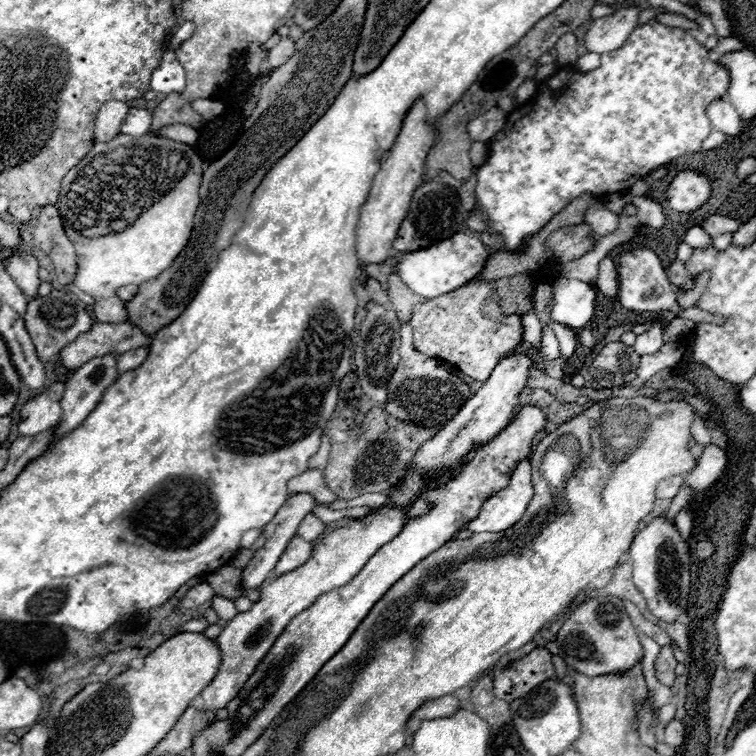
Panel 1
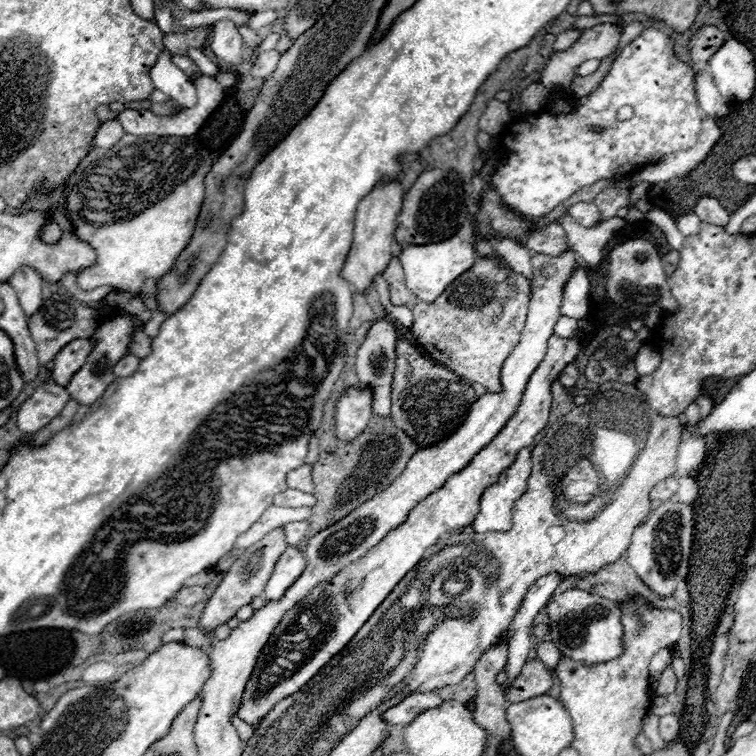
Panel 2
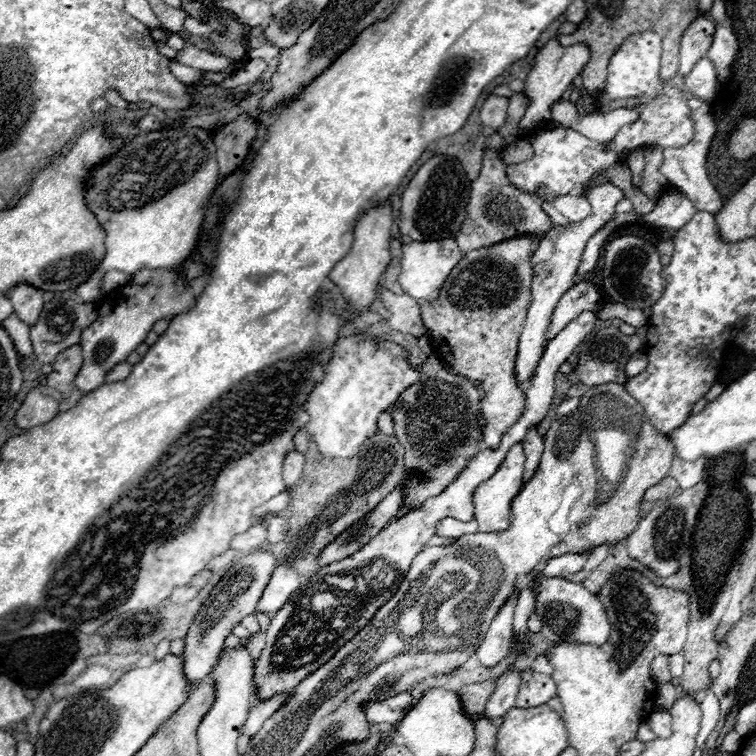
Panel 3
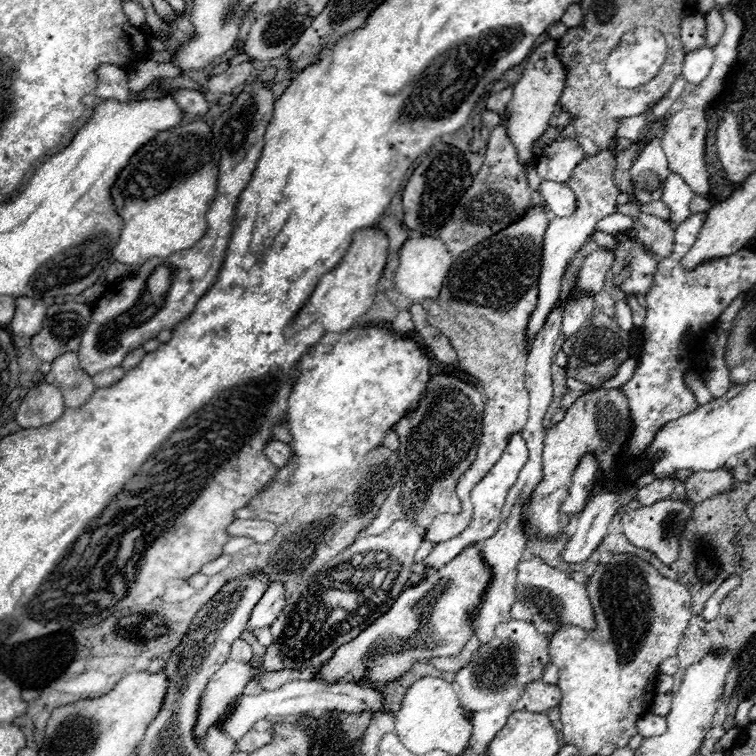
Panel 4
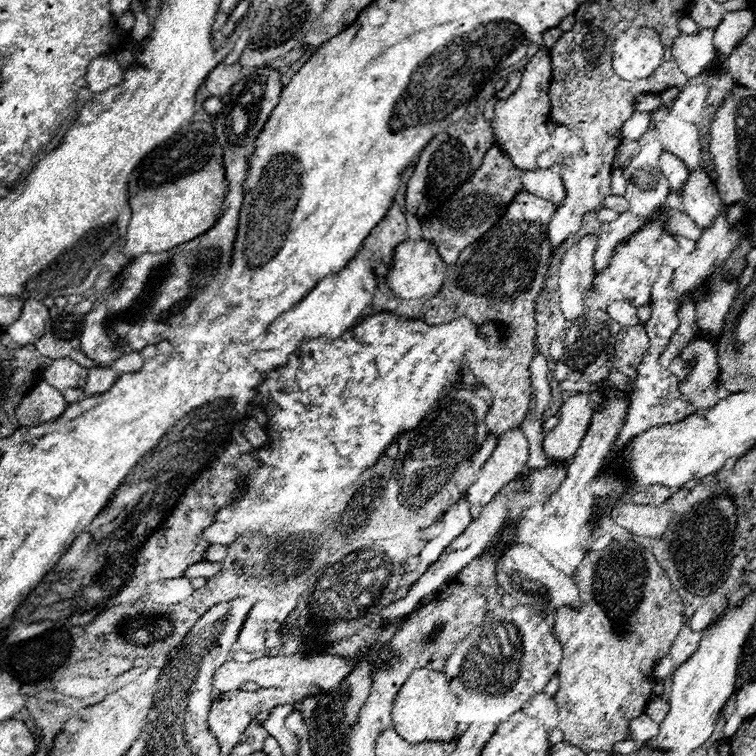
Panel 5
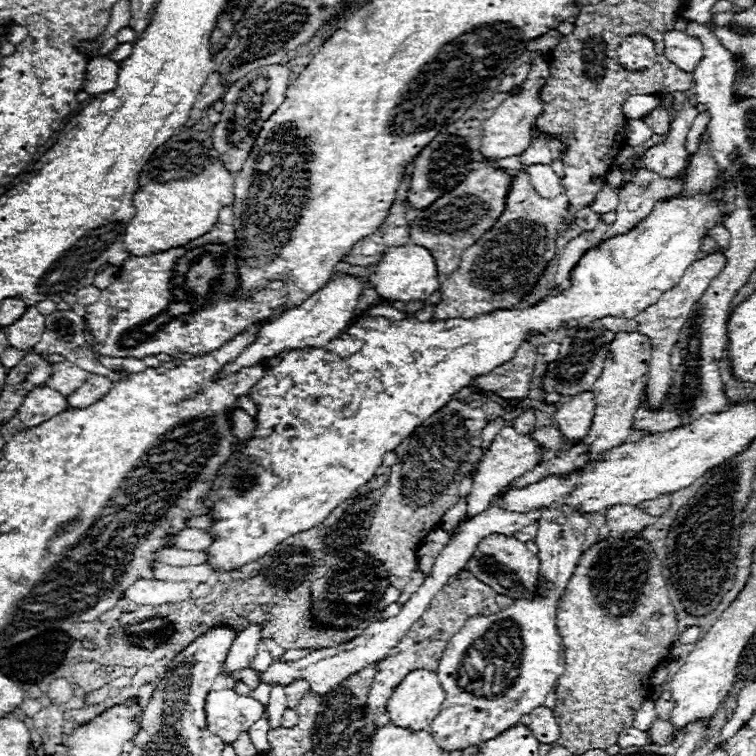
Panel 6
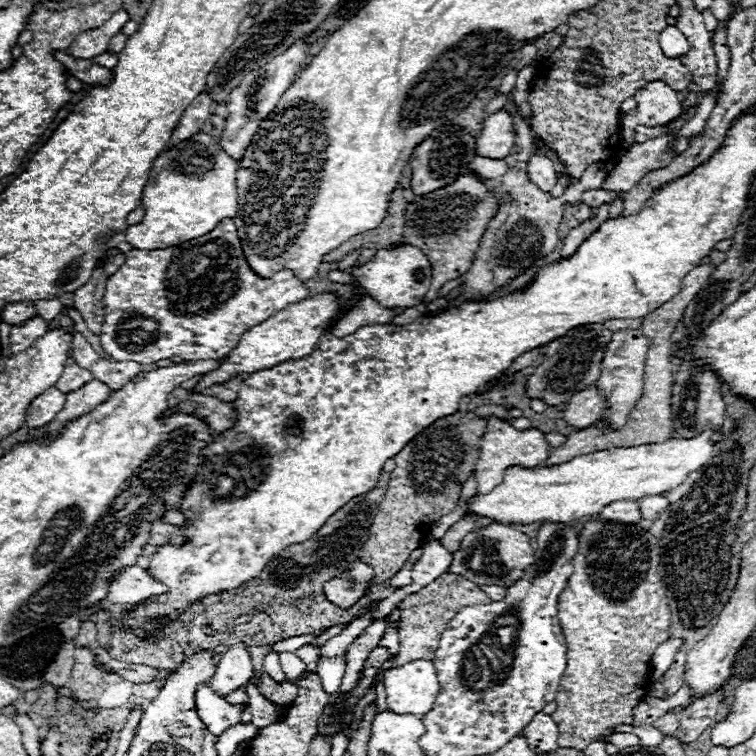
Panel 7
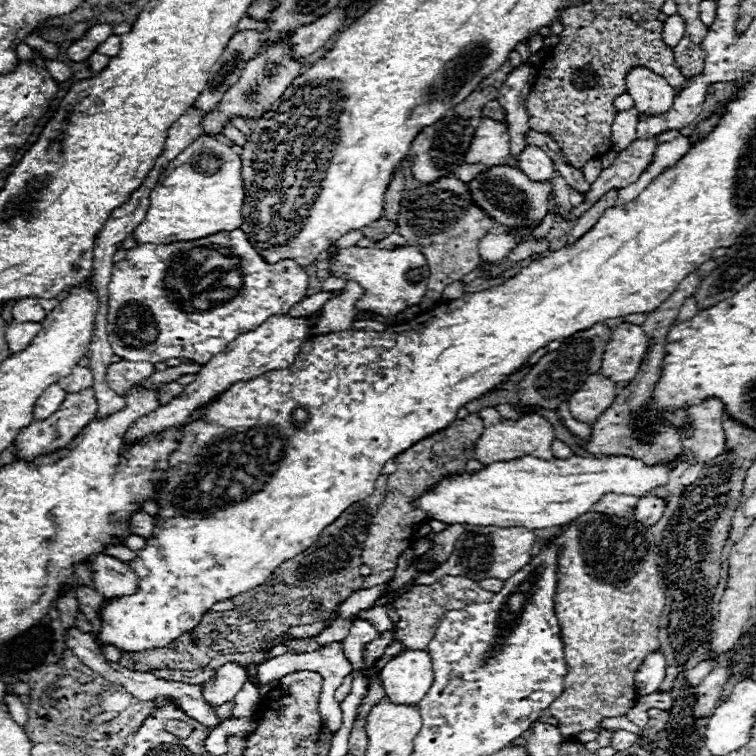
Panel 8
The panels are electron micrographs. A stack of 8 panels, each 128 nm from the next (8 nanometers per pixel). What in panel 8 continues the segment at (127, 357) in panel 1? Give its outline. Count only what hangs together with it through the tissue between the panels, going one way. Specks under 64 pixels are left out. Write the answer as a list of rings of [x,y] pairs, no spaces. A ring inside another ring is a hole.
[[[86,388],[82,392],[76,392],[76,394],[68,394],[66,400],[62,402],[62,408],[58,412],[54,412],[54,416],[46,418],[46,420],[32,420],[30,426],[22,428],[18,438],[16,438],[16,456],[18,458],[26,458],[26,460],[32,460],[34,456],[38,454],[48,454],[48,452],[54,452],[58,448],[64,448],[70,444],[70,440],[96,416],[98,412],[98,402],[96,402],[96,396],[94,396],[94,388]]]

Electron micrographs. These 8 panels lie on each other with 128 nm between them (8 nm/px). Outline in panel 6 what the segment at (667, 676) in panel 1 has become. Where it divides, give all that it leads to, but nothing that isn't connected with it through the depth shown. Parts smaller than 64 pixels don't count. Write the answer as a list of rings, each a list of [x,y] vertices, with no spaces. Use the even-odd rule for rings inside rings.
[[[656,720],[652,726],[650,726],[650,736],[656,744],[668,744],[674,736],[672,736],[672,724],[670,722],[664,722],[664,720]]]

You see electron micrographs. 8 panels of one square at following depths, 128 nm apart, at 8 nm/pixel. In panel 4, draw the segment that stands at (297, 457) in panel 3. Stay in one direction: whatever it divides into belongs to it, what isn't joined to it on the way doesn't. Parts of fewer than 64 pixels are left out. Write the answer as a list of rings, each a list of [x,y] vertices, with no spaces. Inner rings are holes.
[[[272,440],[272,442],[266,446],[264,452],[266,452],[266,458],[268,458],[270,462],[274,462],[278,468],[288,466],[290,460],[292,460],[292,456],[294,456],[292,448],[290,448],[288,444],[284,444],[284,442],[278,442],[278,440]]]

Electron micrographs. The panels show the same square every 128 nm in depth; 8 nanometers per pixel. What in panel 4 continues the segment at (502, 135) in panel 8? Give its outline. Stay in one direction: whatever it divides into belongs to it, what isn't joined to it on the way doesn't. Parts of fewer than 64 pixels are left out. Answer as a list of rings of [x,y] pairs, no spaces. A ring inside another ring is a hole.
[[[548,38],[544,44],[540,44],[530,58],[526,60],[526,68],[522,78],[514,84],[514,96],[506,108],[506,116],[508,116],[508,136],[512,140],[512,144],[516,146],[518,152],[518,160],[520,164],[526,168],[528,174],[528,182],[534,194],[538,194],[538,186],[542,184],[542,178],[536,174],[534,162],[536,156],[532,154],[532,144],[534,140],[544,134],[548,130],[548,122],[560,102],[560,96],[566,88],[566,68],[564,64],[558,60],[556,56],[556,40]]]

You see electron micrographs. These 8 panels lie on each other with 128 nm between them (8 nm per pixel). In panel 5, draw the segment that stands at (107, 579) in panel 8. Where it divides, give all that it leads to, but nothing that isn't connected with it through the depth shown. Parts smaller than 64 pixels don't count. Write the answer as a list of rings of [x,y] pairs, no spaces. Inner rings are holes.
[[[172,578],[172,580],[160,580],[150,584],[146,598],[158,602],[158,604],[176,604],[176,602],[186,602],[194,594],[194,588],[190,580],[182,578]]]

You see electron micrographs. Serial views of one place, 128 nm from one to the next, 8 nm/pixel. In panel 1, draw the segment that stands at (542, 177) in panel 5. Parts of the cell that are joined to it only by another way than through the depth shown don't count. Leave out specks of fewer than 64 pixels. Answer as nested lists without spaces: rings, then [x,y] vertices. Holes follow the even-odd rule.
[[[596,204],[584,212],[584,222],[590,224],[598,236],[608,236],[618,228],[620,218],[618,214],[606,210],[602,204]]]

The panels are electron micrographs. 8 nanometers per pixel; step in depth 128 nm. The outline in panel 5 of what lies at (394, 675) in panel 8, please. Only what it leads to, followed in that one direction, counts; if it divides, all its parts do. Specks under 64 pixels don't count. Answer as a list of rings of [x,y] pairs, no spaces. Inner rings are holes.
[[[416,670],[402,684],[402,690],[392,708],[394,730],[410,744],[424,744],[426,740],[434,742],[452,742],[456,736],[454,724],[444,724],[446,700],[450,696],[450,684],[444,674],[432,670]]]

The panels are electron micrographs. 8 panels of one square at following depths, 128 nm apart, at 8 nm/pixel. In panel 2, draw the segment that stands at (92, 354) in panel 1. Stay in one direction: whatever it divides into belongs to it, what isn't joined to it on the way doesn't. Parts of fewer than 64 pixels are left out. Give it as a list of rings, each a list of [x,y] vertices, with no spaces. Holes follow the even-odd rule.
[[[138,326],[138,328],[134,328],[134,336],[132,336],[132,340],[130,340],[128,352],[144,358],[144,356],[150,354],[150,342],[152,342],[152,340],[150,340],[150,336],[146,336],[144,326]],[[78,338],[66,344],[54,358],[54,368],[52,368],[54,382],[66,386],[68,380],[84,366],[86,356],[92,352],[92,346],[94,344],[90,338]]]

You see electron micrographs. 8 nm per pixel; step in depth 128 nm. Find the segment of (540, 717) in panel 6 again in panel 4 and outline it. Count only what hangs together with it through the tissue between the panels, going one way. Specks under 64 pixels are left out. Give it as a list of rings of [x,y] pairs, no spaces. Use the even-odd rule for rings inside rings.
[[[542,680],[526,684],[516,708],[524,712],[548,712],[550,708],[560,704],[560,690],[554,684],[546,684]]]

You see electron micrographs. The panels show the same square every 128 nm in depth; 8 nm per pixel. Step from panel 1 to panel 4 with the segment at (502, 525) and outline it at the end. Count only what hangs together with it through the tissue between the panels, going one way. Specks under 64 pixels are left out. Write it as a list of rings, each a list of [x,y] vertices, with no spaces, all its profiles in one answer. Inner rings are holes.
[[[514,434],[512,440],[510,440],[508,446],[506,446],[506,452],[500,456],[498,464],[494,464],[494,468],[474,486],[474,490],[472,490],[472,494],[470,494],[470,496],[472,496],[472,504],[474,504],[474,518],[472,518],[470,528],[466,528],[462,534],[458,534],[458,536],[454,536],[450,538],[450,540],[436,544],[434,550],[430,552],[430,556],[428,556],[426,560],[414,564],[412,574],[410,574],[406,586],[410,586],[410,584],[414,584],[414,582],[420,580],[420,574],[424,572],[424,566],[426,566],[426,564],[442,566],[442,564],[446,564],[448,560],[452,560],[454,556],[458,556],[458,552],[460,552],[462,548],[466,548],[468,544],[478,542],[478,540],[486,540],[486,538],[490,538],[490,536],[498,530],[498,524],[500,524],[500,520],[502,520],[502,508],[504,508],[504,502],[506,502],[506,494],[508,494],[508,490],[516,484],[518,472],[522,470],[522,466],[526,464],[526,460],[528,460],[528,448],[526,448],[522,436],[520,436],[520,434]]]

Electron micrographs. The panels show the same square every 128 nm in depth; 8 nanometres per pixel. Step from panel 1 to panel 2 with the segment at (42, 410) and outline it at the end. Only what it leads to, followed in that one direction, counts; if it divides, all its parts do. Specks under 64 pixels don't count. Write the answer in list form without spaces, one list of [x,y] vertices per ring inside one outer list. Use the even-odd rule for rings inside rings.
[[[58,384],[38,386],[36,392],[20,406],[16,414],[16,424],[24,434],[34,434],[46,424],[50,424],[66,406],[68,392]]]

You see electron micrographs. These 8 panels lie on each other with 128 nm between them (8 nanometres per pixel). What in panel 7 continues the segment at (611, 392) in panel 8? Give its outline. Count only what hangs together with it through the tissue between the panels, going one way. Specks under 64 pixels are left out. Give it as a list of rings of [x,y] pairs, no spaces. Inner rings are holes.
[[[586,388],[570,398],[562,412],[562,420],[576,430],[584,430],[592,426],[602,416],[604,400],[596,388]]]

